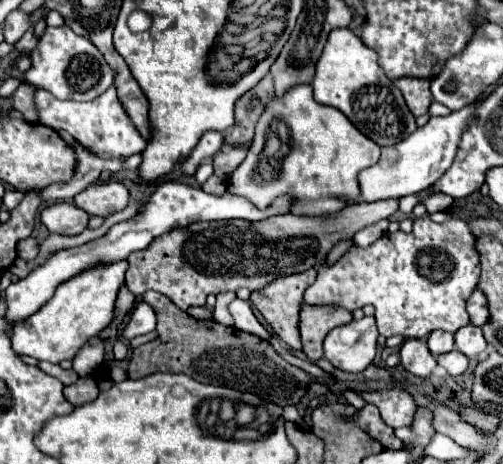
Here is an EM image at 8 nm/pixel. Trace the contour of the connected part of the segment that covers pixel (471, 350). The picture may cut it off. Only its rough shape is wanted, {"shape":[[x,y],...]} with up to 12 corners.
{"shape":[[480,327],[456,331],[456,349],[476,357],[486,349]]}

